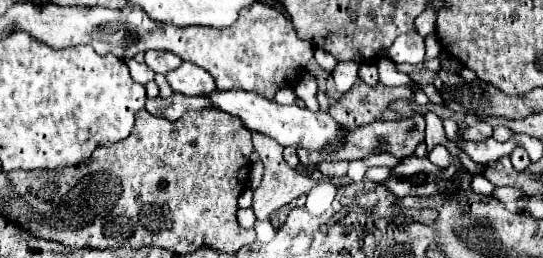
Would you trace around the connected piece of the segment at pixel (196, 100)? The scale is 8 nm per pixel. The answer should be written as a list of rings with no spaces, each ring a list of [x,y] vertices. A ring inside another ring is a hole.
[[[174,93],[166,99],[162,97],[146,99],[146,111],[156,117],[164,117],[168,121],[180,119],[190,109],[206,109],[206,107],[212,107],[206,101],[206,97],[184,97],[182,93]]]

